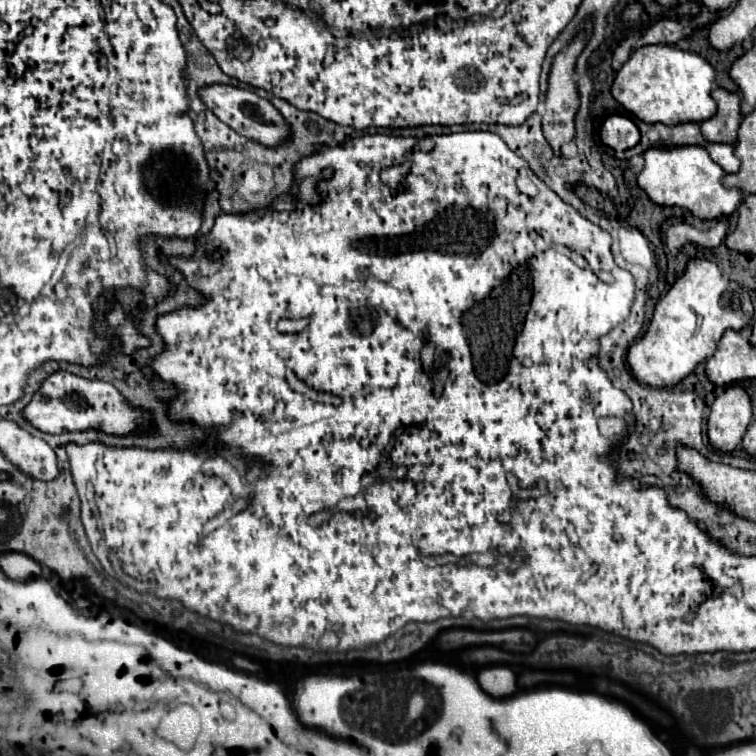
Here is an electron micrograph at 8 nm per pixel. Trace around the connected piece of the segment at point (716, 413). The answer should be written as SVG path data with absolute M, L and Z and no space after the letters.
M728 386L710 410L708 440L720 452L732 452L742 442L742 436L752 420L752 404L742 386Z

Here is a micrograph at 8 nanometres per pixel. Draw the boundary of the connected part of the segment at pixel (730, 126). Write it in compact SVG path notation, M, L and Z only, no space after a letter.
M724 88L712 90L712 98L718 104L716 114L702 122L702 134L708 142L726 142L726 144L736 144L738 140L738 128L742 122L740 116L740 96L732 94Z

